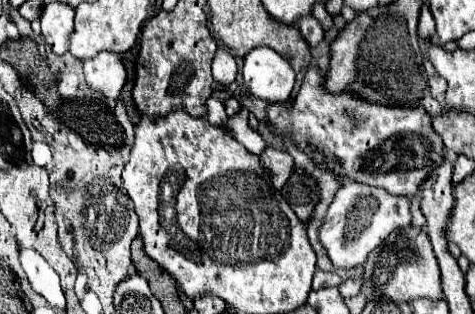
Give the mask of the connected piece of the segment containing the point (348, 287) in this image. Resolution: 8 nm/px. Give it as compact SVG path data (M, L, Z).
M351 278L351 280L347 280L347 282L343 282L343 284L339 286L339 292L341 292L343 298L353 298L353 296L359 294L359 288L361 288L361 280Z

